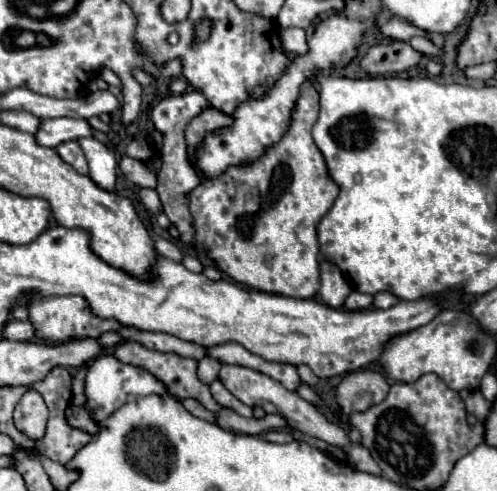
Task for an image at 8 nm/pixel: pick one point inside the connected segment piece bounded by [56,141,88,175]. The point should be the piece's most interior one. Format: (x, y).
(70, 151)

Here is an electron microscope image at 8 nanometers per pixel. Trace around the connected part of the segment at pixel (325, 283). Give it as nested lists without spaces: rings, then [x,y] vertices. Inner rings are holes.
[[[326,259],[320,261],[320,291],[318,293],[322,301],[330,307],[342,307],[346,297],[352,293],[352,287],[342,275],[342,271]]]

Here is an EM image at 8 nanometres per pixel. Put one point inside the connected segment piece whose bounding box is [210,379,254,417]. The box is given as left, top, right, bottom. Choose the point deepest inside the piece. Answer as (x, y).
(221, 394)

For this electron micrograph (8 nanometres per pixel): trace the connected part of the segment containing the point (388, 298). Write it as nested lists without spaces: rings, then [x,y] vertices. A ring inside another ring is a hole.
[[[384,291],[384,293],[376,293],[376,295],[374,295],[374,307],[376,307],[376,309],[388,309],[388,307],[396,305],[398,301],[400,301],[400,299],[398,299],[396,295],[388,293],[388,291]]]

